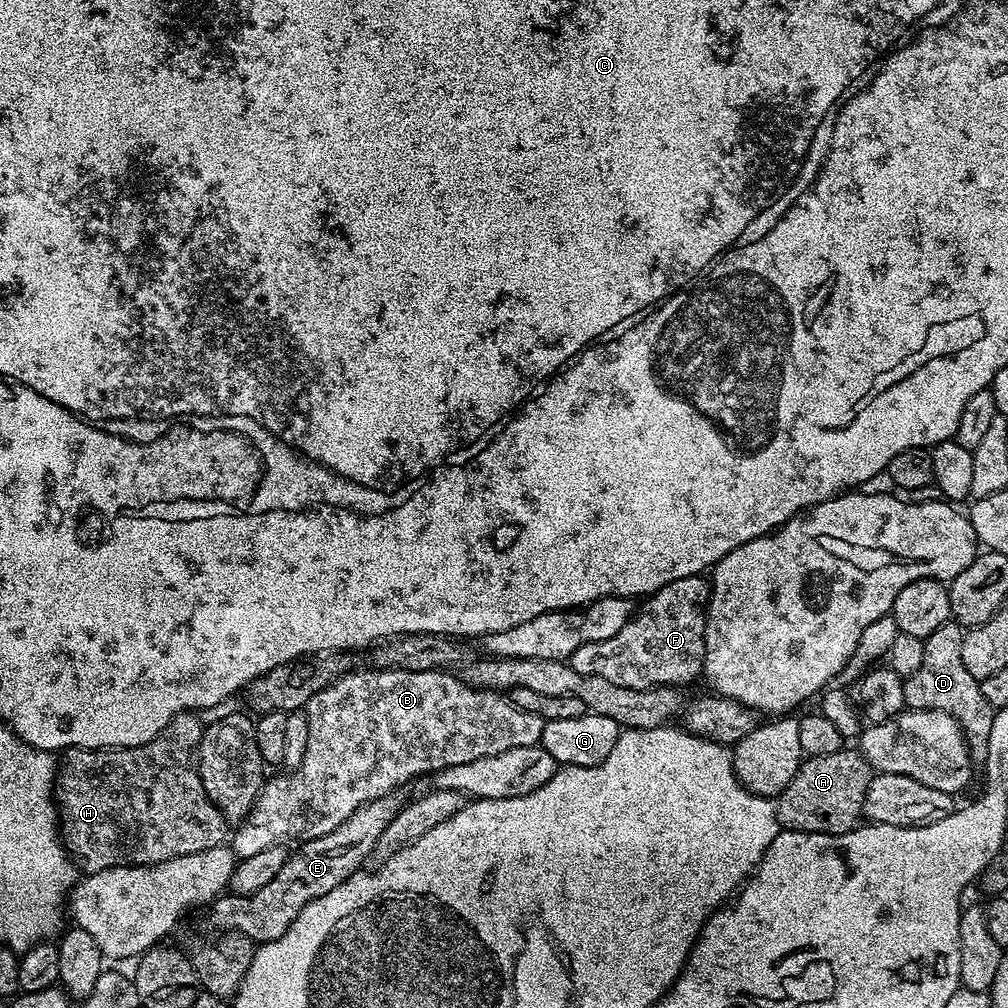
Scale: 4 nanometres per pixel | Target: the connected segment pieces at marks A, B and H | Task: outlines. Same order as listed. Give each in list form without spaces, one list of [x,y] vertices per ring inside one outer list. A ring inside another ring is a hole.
[[[841,750],[834,754],[809,756],[800,765],[790,784],[775,801],[781,829],[814,834],[846,834],[861,823],[864,799],[874,769],[859,750]]]
[[[397,668],[360,671],[346,673],[310,698],[306,706],[310,726],[306,758],[291,774],[284,774],[288,776],[265,779],[248,817],[235,825],[230,847],[240,860],[262,854],[262,850],[273,848],[275,844],[284,844],[287,836],[295,842],[322,838],[322,834],[338,830],[354,810],[387,792],[397,791],[399,784],[414,776],[462,766],[462,762],[502,754],[502,750],[514,750],[514,746],[534,746],[542,738],[545,720],[538,718],[538,714],[518,710],[507,695],[471,688],[457,675],[452,676],[451,671],[407,672]]]
[[[143,745],[137,748],[140,752],[135,748],[66,748],[59,757],[54,785],[58,831],[67,855],[85,873],[127,864],[161,864],[170,858],[221,847],[229,835],[228,821],[218,806],[208,800],[202,784],[196,784],[196,776],[188,772],[188,756],[184,752],[176,760],[176,768],[168,768],[161,749],[148,752]],[[136,764],[140,764],[140,808],[136,808]]]

